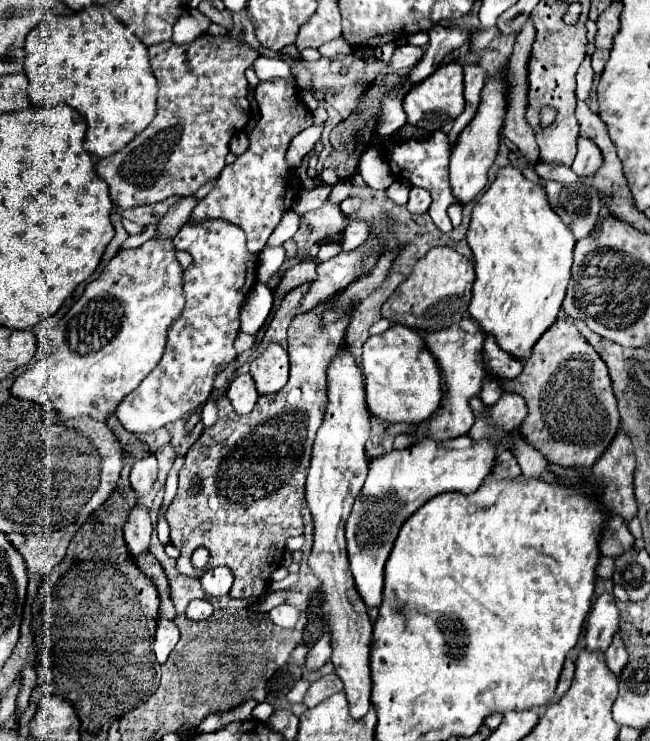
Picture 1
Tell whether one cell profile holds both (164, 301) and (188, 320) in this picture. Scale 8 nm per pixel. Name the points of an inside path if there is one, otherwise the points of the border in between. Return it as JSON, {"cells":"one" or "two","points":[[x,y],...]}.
{"cells":"two","points":[[140,384],[158,365],[160,358],[164,355],[168,328],[184,309],[185,298],[183,289],[181,289],[183,270]]}

